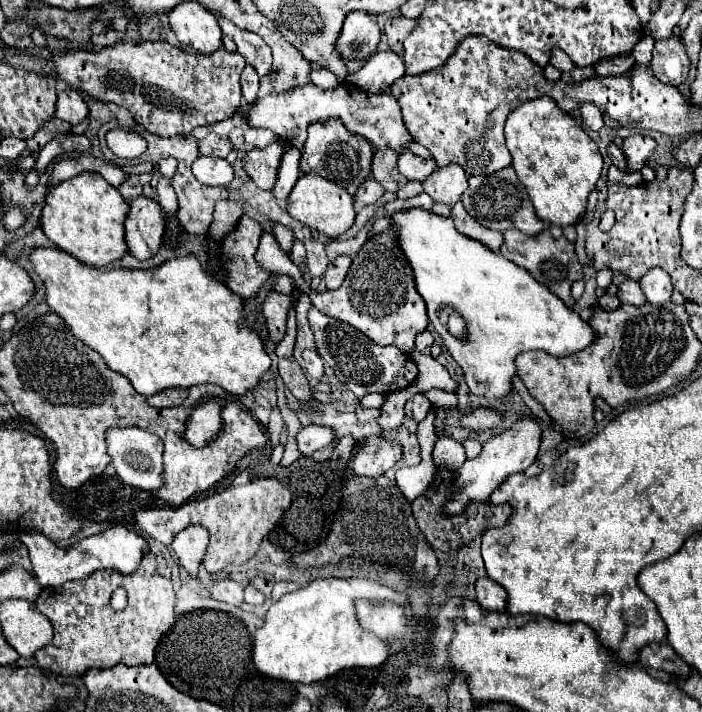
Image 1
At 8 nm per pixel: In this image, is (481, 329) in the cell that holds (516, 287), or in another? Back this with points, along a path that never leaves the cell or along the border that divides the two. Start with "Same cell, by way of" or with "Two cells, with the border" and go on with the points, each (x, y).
Same cell, by way of (498, 307)

